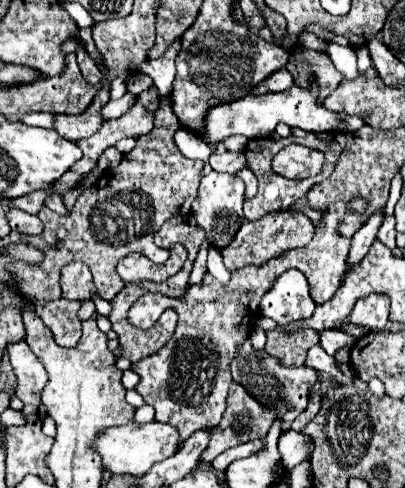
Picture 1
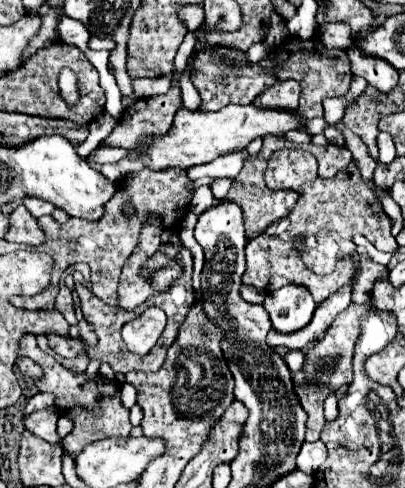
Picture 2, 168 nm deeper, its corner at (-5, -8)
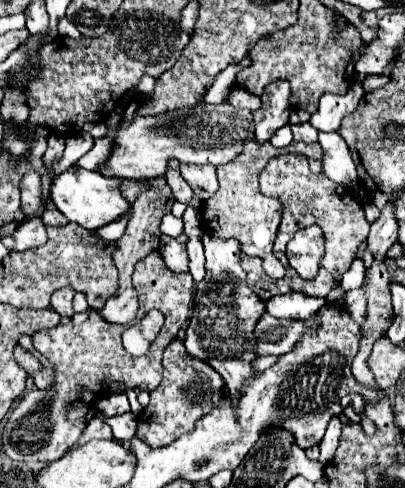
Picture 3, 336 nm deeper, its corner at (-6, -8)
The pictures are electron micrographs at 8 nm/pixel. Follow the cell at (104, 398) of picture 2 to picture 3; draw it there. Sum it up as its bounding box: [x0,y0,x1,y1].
[14,346,40,374]

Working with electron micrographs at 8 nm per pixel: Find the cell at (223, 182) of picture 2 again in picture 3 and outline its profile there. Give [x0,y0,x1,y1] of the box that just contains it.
[180,164,218,200]

